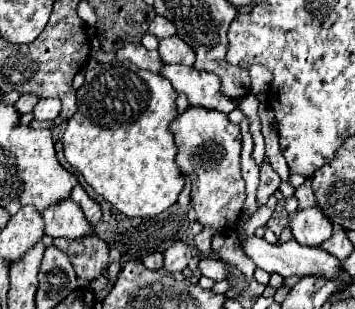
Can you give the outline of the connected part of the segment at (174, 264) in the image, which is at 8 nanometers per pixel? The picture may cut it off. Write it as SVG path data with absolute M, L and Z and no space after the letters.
M177 241L163 253L163 257L165 257L165 271L177 273L187 267L189 259L193 257L193 247L189 247L183 241Z

